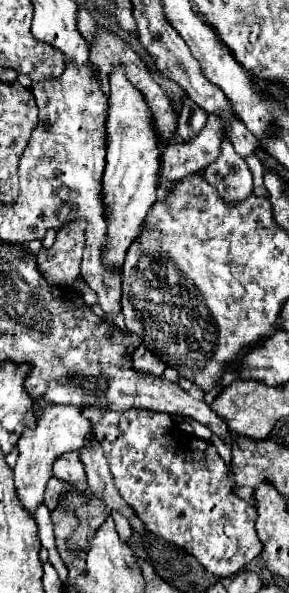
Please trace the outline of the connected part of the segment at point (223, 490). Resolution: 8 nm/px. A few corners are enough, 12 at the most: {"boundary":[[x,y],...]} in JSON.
{"boundary":[[86,406],[114,486],[216,576],[260,554],[212,442]]}

